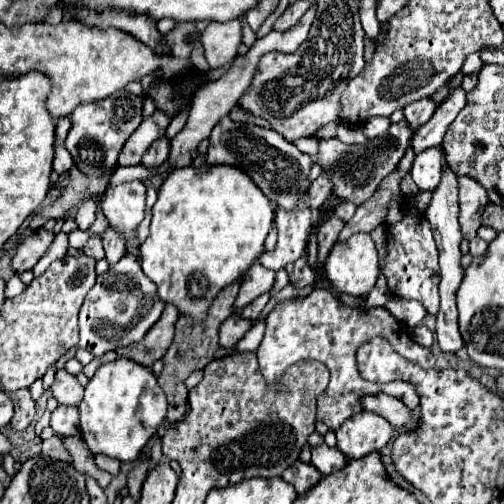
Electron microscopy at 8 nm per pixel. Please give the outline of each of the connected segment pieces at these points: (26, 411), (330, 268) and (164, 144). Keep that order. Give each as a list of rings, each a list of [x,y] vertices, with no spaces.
[[[16,390],[10,392],[10,400],[14,404],[14,416],[12,416],[12,428],[16,430],[26,430],[32,422],[34,422],[34,400],[30,396],[30,392],[24,390]]]
[[[352,234],[348,240],[336,242],[334,248],[330,250],[330,256],[324,262],[324,272],[330,284],[340,292],[340,294],[350,294],[350,296],[366,296],[378,278],[378,252],[374,246],[374,240],[370,234]]]
[[[158,138],[154,144],[152,144],[152,148],[144,154],[144,158],[142,158],[142,162],[146,164],[146,166],[150,166],[150,168],[154,168],[154,166],[160,166],[162,162],[166,162],[168,160],[168,154],[170,154],[170,138]]]

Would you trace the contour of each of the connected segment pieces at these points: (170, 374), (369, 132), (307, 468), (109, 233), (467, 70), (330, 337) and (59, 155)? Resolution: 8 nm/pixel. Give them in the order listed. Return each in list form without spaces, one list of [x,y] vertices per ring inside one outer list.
[[[238,278],[238,282],[232,282],[230,286],[226,286],[226,290],[222,290],[222,294],[218,294],[218,298],[214,298],[214,302],[210,304],[210,314],[206,316],[206,322],[200,324],[200,322],[194,322],[192,318],[186,318],[186,316],[180,316],[180,320],[176,322],[174,342],[164,356],[166,366],[164,366],[162,374],[158,376],[158,384],[168,398],[168,422],[170,424],[176,424],[184,418],[186,398],[188,398],[188,390],[184,386],[184,380],[188,378],[188,374],[198,368],[204,368],[206,364],[210,364],[214,360],[214,352],[218,348],[218,328],[220,328],[222,320],[234,312],[232,304],[236,300],[238,288],[240,288],[240,278]]]
[[[368,118],[364,124],[362,124],[362,132],[366,138],[376,138],[380,134],[384,134],[386,130],[390,128],[390,120],[388,118]]]
[[[294,462],[294,466],[288,466],[282,476],[284,482],[292,484],[296,488],[298,494],[304,494],[306,490],[310,490],[312,486],[318,484],[318,480],[322,478],[322,474],[318,474],[318,470],[312,464],[304,464],[304,462]]]
[[[108,226],[106,232],[102,234],[102,240],[104,240],[104,252],[106,252],[106,260],[112,264],[116,264],[120,260],[120,256],[126,252],[124,250],[124,244],[122,242],[122,234],[114,230],[114,226]]]
[[[470,54],[470,58],[466,58],[466,62],[462,64],[462,74],[472,74],[472,72],[476,72],[480,68],[482,68],[480,54]]]
[[[314,290],[310,296],[294,298],[294,300],[284,300],[284,302],[280,302],[280,304],[276,304],[276,308],[266,316],[264,338],[262,338],[262,342],[260,342],[260,348],[256,350],[258,362],[260,362],[260,372],[262,372],[262,376],[264,376],[268,382],[274,384],[274,382],[278,382],[280,374],[282,374],[288,366],[296,364],[298,360],[320,360],[320,362],[324,362],[324,364],[328,366],[328,370],[330,370],[330,384],[328,384],[328,388],[322,392],[322,396],[318,396],[318,404],[316,404],[316,406],[318,406],[318,412],[316,412],[316,416],[318,416],[324,424],[328,424],[330,430],[338,430],[344,420],[348,420],[352,414],[360,412],[360,410],[362,410],[362,408],[360,408],[360,398],[366,396],[366,394],[386,392],[386,394],[390,394],[390,396],[400,398],[410,410],[414,410],[414,408],[418,406],[418,400],[420,400],[420,398],[418,398],[414,386],[410,386],[408,382],[390,382],[390,384],[384,384],[384,388],[382,388],[380,384],[368,382],[368,380],[364,380],[364,378],[358,374],[356,356],[354,356],[354,354],[356,354],[356,350],[358,350],[360,344],[364,344],[368,338],[374,338],[374,336],[386,338],[386,340],[394,346],[394,350],[396,350],[400,356],[404,356],[406,360],[420,360],[420,366],[422,366],[424,370],[434,368],[434,356],[432,356],[432,352],[430,352],[428,348],[416,344],[416,342],[412,340],[408,328],[406,328],[402,322],[398,322],[386,308],[350,308],[350,306],[342,304],[336,296],[332,296],[328,290]]]
[[[56,146],[56,156],[54,156],[54,170],[56,170],[58,174],[62,174],[62,172],[68,172],[68,170],[72,168],[72,164],[74,164],[74,160],[72,160],[70,152],[68,152],[64,146]]]

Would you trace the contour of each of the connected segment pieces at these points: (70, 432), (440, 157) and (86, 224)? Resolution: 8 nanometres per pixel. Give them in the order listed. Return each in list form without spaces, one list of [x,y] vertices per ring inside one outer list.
[[[58,406],[52,412],[52,422],[50,426],[58,436],[74,436],[80,434],[78,430],[78,410],[74,406]]]
[[[428,148],[414,158],[412,166],[412,180],[420,190],[432,192],[438,186],[444,166],[444,152],[440,148]]]
[[[88,198],[88,200],[84,200],[84,204],[80,204],[80,208],[76,210],[76,224],[78,224],[78,230],[88,230],[90,226],[92,226],[92,222],[94,222],[94,218],[96,218],[96,204],[94,204],[94,200],[92,198]]]

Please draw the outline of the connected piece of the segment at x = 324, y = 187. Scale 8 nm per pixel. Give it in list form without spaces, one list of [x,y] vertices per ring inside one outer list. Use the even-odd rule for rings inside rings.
[[[328,174],[318,176],[308,190],[308,208],[320,208],[328,198],[330,198],[332,190],[330,190],[330,178]]]

